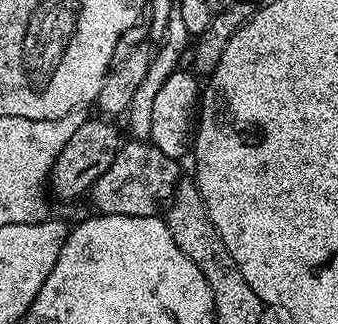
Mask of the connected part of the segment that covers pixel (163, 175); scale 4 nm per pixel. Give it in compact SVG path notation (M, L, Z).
M129 139L122 144L115 155L115 163L99 175L93 185L91 198L98 214L135 215L136 217L156 217L173 200L177 182L182 180L179 161L168 158L158 147L145 139Z

